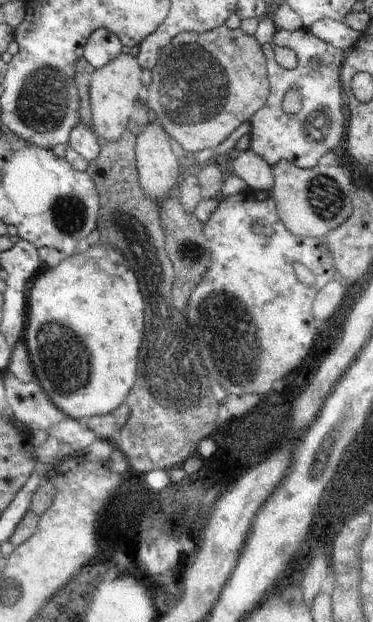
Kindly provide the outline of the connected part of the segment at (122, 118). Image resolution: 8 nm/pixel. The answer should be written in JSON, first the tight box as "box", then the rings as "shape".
{"box":[89,53,144,142],"shape":[[[120,53],[110,64],[106,64],[104,68],[95,69],[91,74],[89,94],[92,126],[98,137],[115,142],[123,138],[136,108],[138,92],[144,88],[140,78],[143,69],[137,56]]]}

